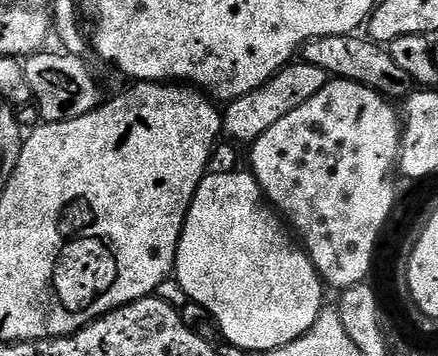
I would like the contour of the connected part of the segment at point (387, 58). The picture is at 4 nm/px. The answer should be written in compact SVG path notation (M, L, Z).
M359 33L317 37L303 47L301 59L309 65L317 65L317 69L321 69L329 77L357 81L388 97L396 97L395 95L406 97L413 90L409 73L404 73L397 65L397 61L393 61L390 50L371 42Z

